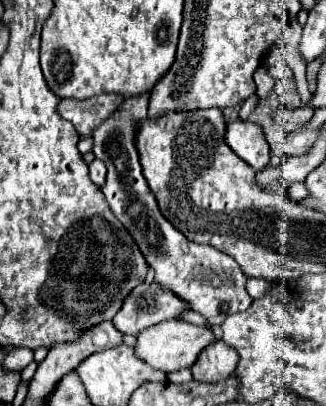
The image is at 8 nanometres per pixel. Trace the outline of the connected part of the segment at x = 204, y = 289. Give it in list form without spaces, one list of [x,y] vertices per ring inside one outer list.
[[[150,95],[124,99],[118,111],[94,129],[92,153],[108,167],[108,179],[102,193],[114,215],[138,243],[148,267],[154,269],[154,281],[162,285],[162,289],[178,295],[178,299],[182,299],[192,311],[200,313],[210,327],[218,327],[228,315],[250,307],[252,297],[246,293],[246,275],[230,255],[214,251],[214,247],[208,245],[192,243],[160,213],[156,197],[142,175],[134,141],[142,119],[146,119],[148,99]]]

